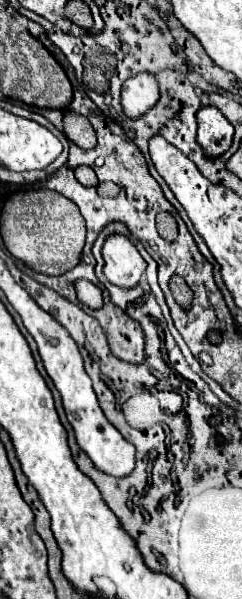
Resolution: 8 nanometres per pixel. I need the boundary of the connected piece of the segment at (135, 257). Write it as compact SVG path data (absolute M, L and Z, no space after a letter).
M111 234L105 240L101 252L105 260L103 272L111 284L121 288L133 288L139 284L139 278L145 272L147 264L127 236Z

